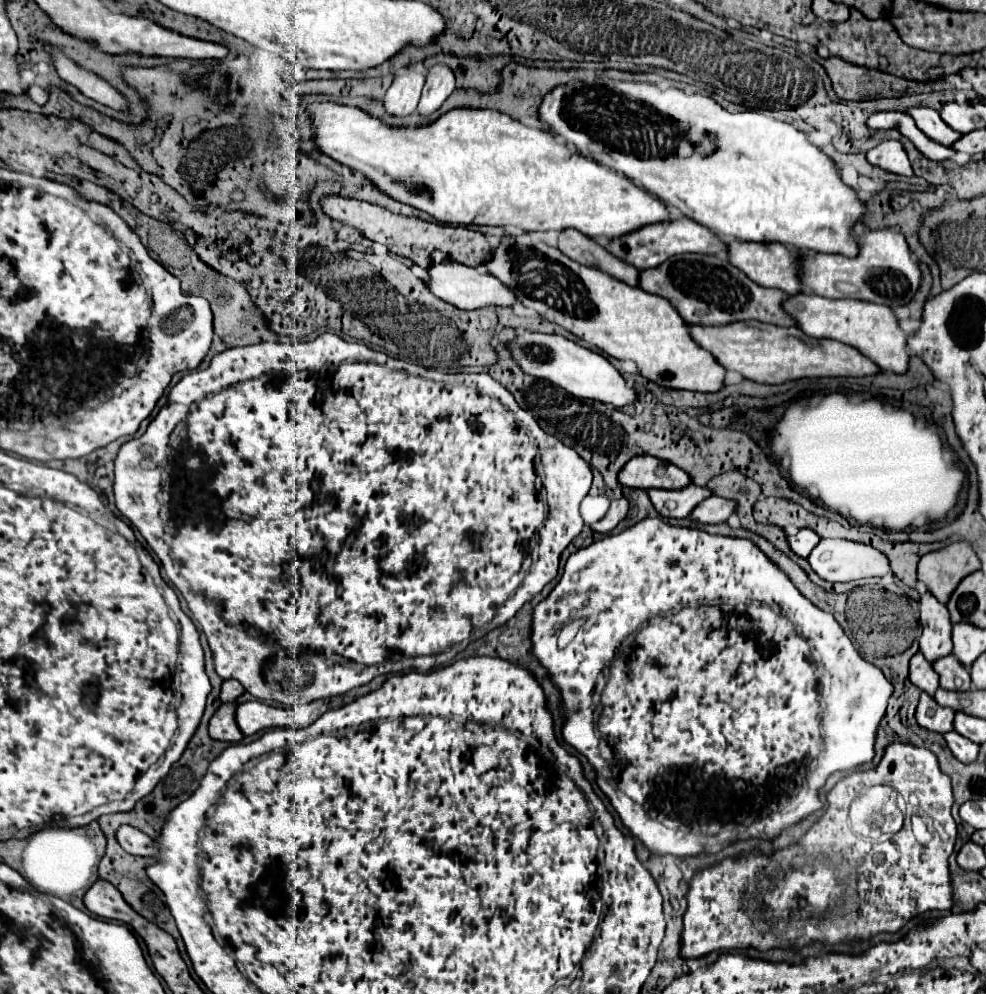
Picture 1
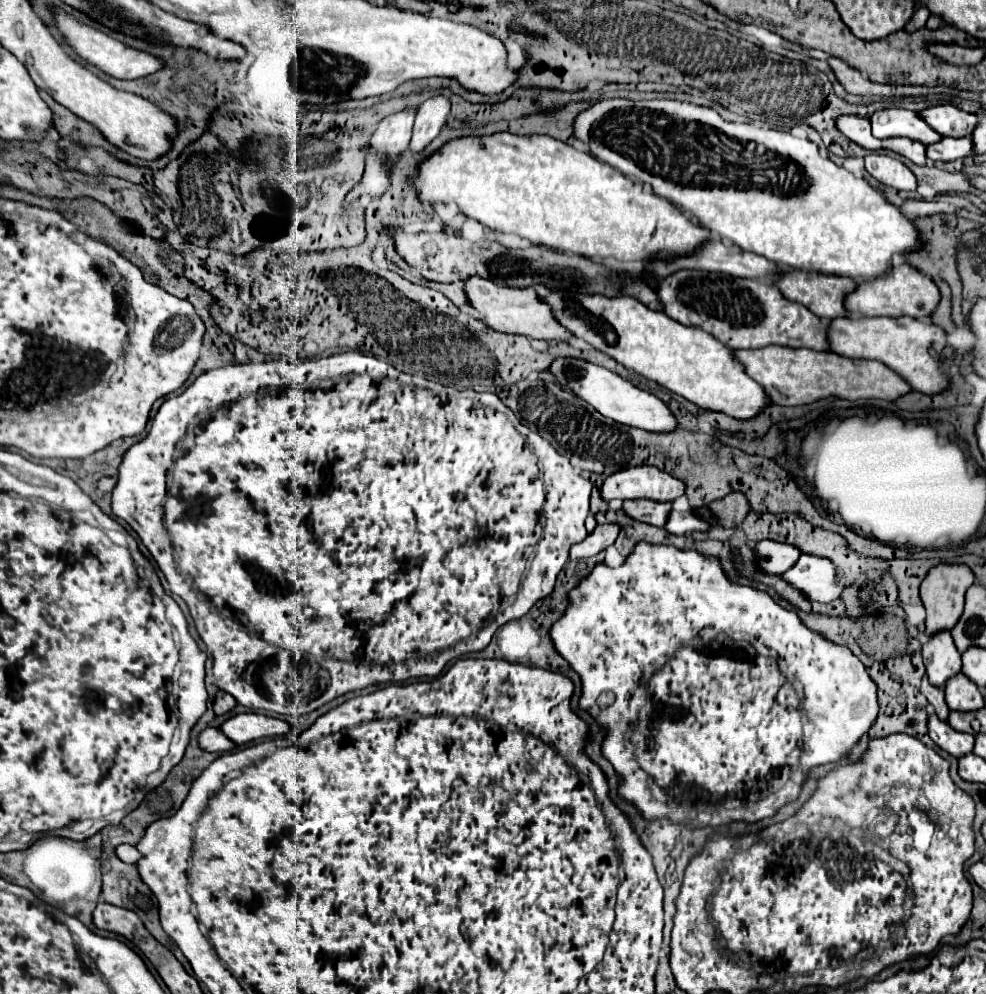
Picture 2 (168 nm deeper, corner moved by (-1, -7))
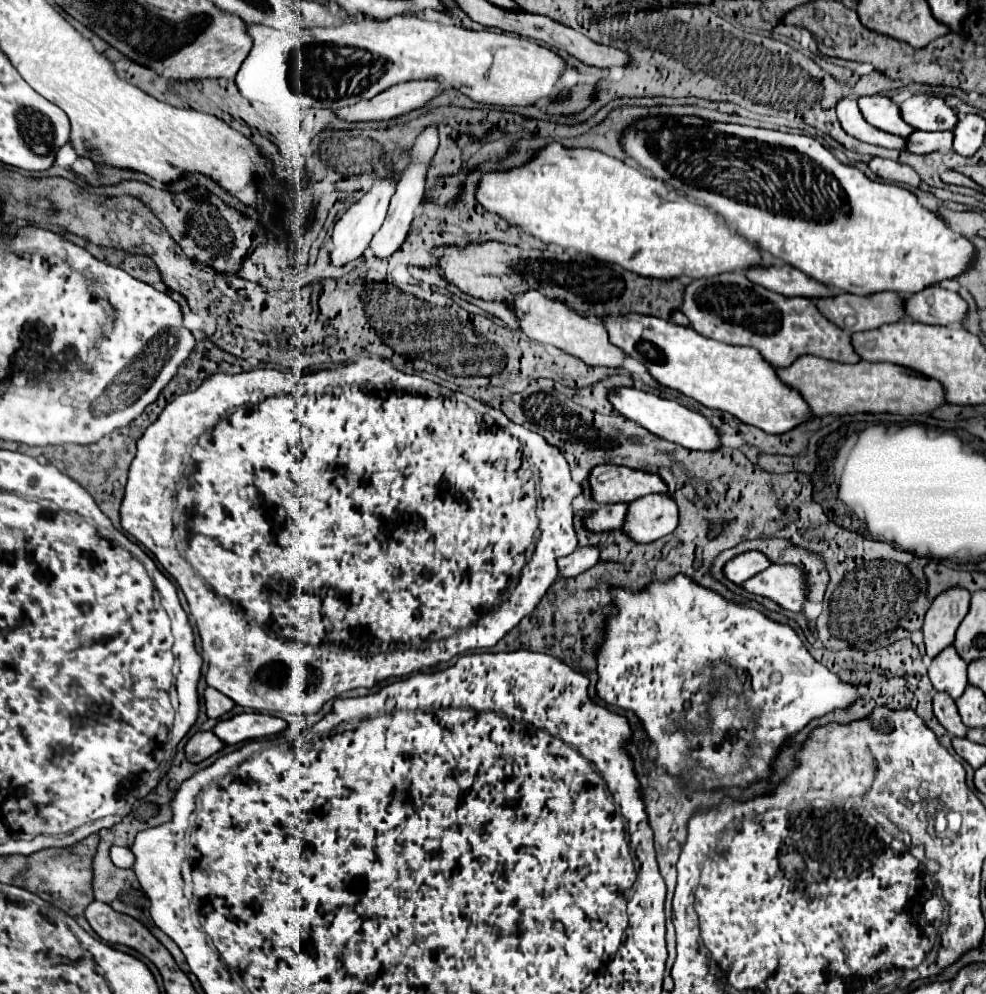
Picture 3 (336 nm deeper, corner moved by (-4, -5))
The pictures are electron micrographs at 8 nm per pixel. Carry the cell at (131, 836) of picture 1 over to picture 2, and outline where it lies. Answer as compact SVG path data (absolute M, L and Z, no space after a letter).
M122 843L116 847L116 855L124 861L124 863L136 863L140 859L140 851L134 847L134 845L128 845L128 843Z

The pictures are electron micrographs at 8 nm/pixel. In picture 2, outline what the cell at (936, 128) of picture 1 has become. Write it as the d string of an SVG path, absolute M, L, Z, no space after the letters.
M906 109L876 111L870 117L870 123L872 123L872 135L876 135L878 139L908 137L924 145L932 145L942 139L942 135L932 131L932 127L928 127L928 123L920 119L920 115L914 115L914 111L906 111Z

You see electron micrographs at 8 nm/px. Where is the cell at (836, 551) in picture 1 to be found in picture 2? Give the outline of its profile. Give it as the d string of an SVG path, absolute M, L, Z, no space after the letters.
M800 555L798 563L782 577L820 603L830 603L844 591L844 585L838 583L838 567L820 555Z

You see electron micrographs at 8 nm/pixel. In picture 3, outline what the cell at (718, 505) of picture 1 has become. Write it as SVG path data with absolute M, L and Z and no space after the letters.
M655 493L629 505L621 531L635 543L649 543L669 535L677 521L677 503L669 495Z

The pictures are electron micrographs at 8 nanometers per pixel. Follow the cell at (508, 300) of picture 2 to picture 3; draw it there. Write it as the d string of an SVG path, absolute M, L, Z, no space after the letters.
M535 289L523 293L515 301L511 311L519 319L523 333L527 333L529 337L533 337L535 341L539 341L543 345L557 347L557 349L581 359L583 363L587 363L591 367L615 367L617 369L623 365L623 361L627 357L619 347L609 343L609 335L607 335L603 321L599 321L595 317L581 317L575 311L571 311L567 305L563 305L561 301L551 301Z

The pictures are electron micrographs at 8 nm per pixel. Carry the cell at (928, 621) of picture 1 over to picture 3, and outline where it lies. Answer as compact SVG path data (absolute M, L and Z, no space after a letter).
M947 647L931 661L929 679L937 691L943 691L951 699L957 699L967 687L967 665L961 661L953 647Z

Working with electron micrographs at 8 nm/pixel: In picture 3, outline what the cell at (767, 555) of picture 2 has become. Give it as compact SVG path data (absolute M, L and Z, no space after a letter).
M749 551L749 553L741 553L739 557L731 559L725 563L723 567L723 575L733 581L733 583L743 583L747 581L749 577L757 575L759 571L767 569L771 563L769 559L763 555L763 553L755 553L755 551Z

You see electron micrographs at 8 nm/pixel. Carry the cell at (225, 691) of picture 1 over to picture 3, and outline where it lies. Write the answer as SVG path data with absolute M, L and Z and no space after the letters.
M211 687L205 689L205 713L209 719L219 719L227 711L231 711L233 705L235 703L223 693L219 693L217 689L211 689Z

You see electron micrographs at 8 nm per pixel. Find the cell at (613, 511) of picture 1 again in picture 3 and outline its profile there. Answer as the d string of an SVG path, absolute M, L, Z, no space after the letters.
M581 547L575 549L571 555L559 559L559 577L575 577L591 569L599 561L599 549L597 547Z

